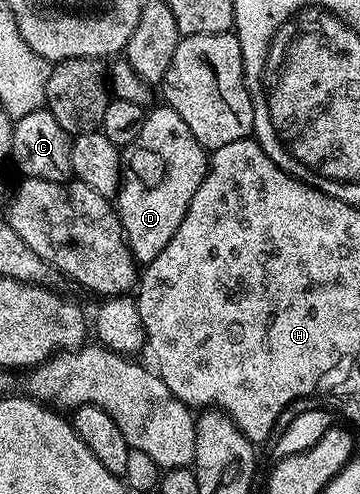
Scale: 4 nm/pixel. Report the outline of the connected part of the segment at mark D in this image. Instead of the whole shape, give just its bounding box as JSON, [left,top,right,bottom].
[115,105,209,265]

